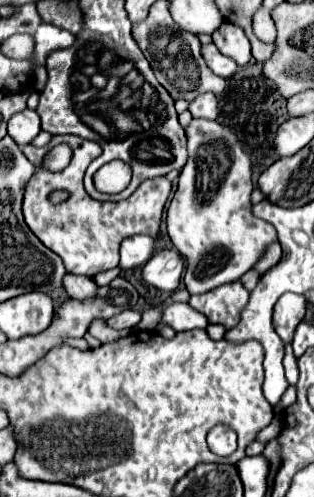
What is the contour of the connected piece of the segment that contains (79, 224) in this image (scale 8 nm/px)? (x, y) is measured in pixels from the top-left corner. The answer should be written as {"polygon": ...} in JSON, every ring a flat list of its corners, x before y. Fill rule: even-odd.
{"polygon":[[55,135,45,147,37,149,33,145,27,145,23,153,35,165,35,175,29,179,25,187,25,199,23,199,25,223,45,247,49,247,53,253,57,253,63,259,63,265,69,273,93,277,99,271,113,269,119,265,119,245,125,237,133,237,139,233,157,237,163,207,171,193,171,183,165,177,143,181,141,187,137,187,137,191,125,201,101,203,101,201,91,199,87,191,83,189,85,169,89,167,93,159,97,159,103,153,97,143,75,137,75,135],[59,143,69,145,73,149,73,157,71,157,71,163,63,171,53,173,53,171,43,169,41,163,43,163,43,157],[53,189,67,189,71,197,65,203,53,205,49,201,49,193]]}

